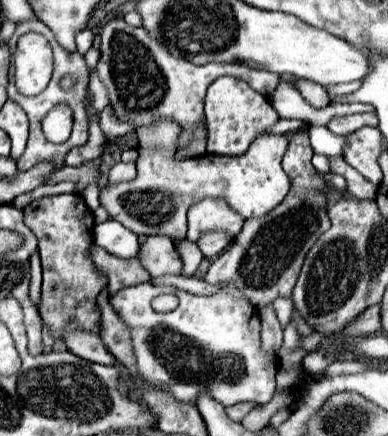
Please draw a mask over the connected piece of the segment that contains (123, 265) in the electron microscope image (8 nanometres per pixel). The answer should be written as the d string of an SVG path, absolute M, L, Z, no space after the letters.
M95 244L91 245L89 251L93 264L99 268L99 272L103 272L109 278L111 296L125 286L135 286L135 284L143 282L143 266L139 264L137 258L129 258L129 260L115 258L113 254L109 254Z

